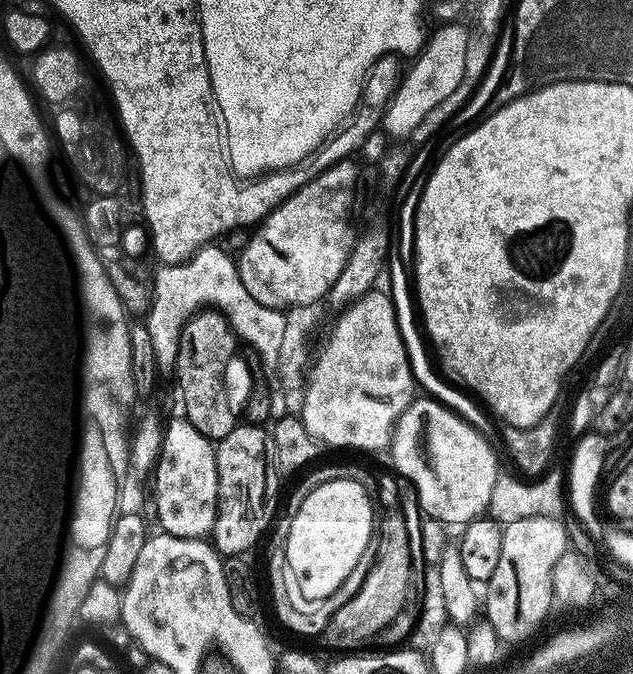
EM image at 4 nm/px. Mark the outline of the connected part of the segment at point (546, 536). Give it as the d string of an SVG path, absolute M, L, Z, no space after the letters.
M518 518L514 522L503 525L504 533L502 534L502 555L498 557L498 567L494 569L494 574L486 582L486 588L488 588L488 597L486 595L482 600L482 608L486 614L486 620L497 632L497 638L505 645L516 644L519 640L524 640L527 636L532 636L540 628L540 623L548 616L548 611L553 611L554 601L552 599L552 575L554 570L560 567L559 559L563 556L564 552L569 551L570 545L567 536L567 530L565 525L557 518Z

